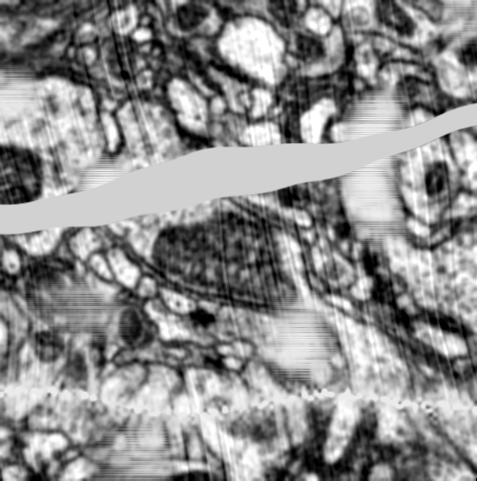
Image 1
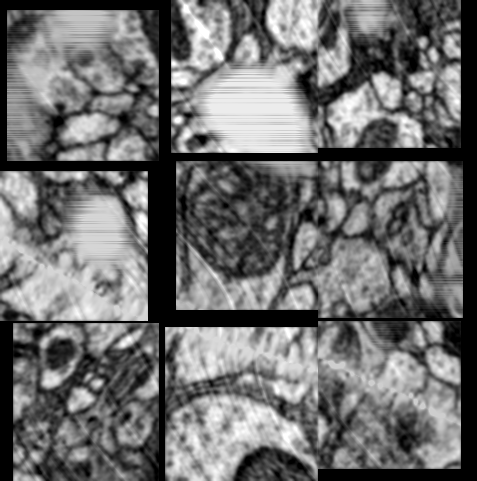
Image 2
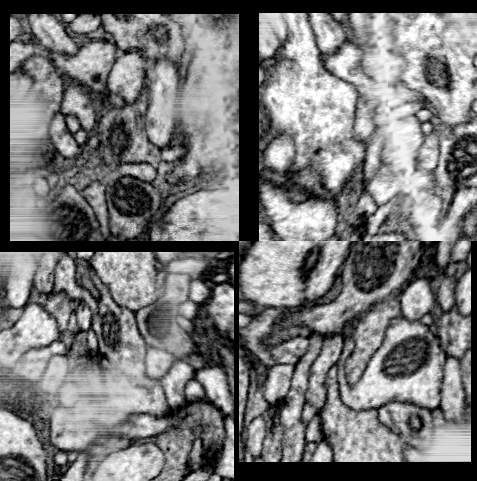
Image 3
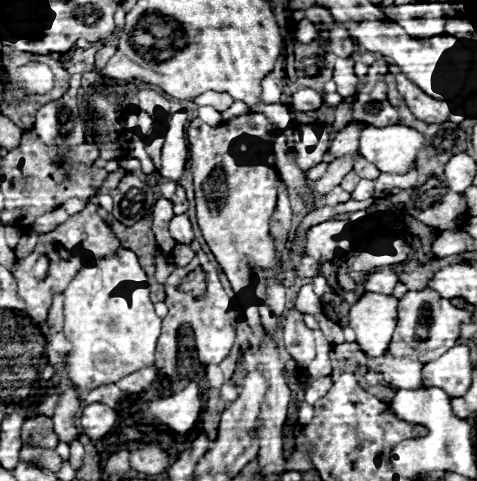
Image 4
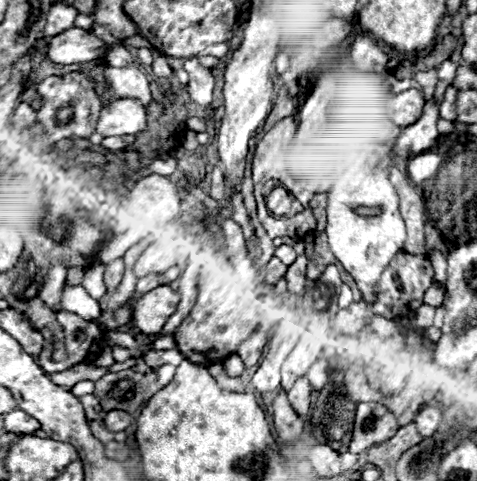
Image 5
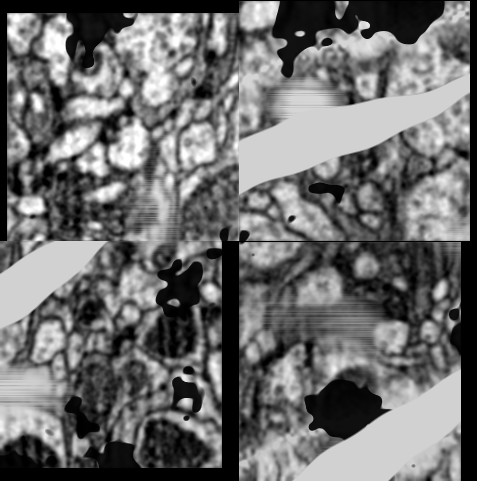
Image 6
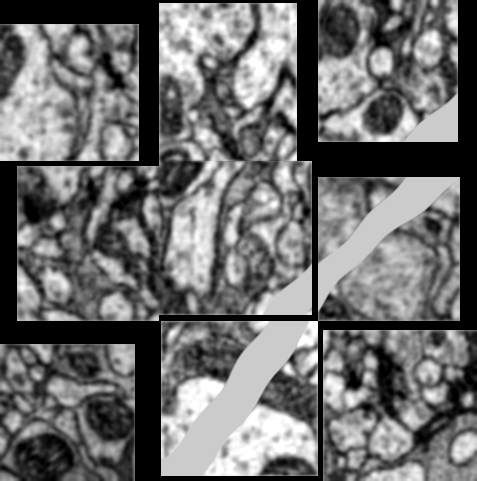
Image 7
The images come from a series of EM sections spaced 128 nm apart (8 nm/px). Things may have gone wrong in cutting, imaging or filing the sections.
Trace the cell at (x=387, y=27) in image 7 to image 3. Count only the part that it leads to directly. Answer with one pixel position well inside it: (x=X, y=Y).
(x=461, y=250)

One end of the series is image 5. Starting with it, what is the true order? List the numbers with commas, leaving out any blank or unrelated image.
5, 4, 1, 6, 2, 3, 7

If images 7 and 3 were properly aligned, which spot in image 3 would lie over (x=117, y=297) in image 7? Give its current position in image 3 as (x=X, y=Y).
(x=129, y=63)

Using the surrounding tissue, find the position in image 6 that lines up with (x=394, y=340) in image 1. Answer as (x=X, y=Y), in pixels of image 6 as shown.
(x=235, y=49)

